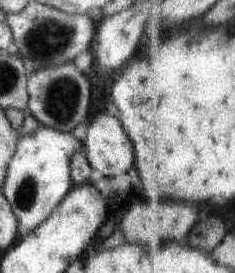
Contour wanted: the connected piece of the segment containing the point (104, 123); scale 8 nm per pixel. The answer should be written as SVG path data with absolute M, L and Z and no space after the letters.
M114 111L111 115L103 113L93 119L81 152L89 165L105 177L115 177L121 173L131 174L133 147Z

